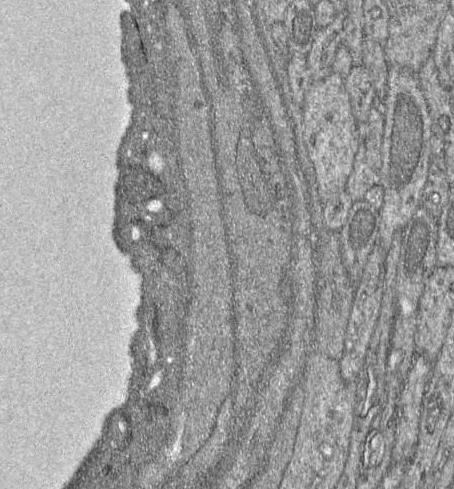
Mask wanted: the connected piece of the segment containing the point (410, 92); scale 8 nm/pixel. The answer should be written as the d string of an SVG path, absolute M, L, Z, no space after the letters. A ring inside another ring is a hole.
M389 65L387 93L383 100L383 109L379 111L384 116L384 135L381 147L380 185L383 188L383 205L379 211L380 222L377 244L388 251L394 235L403 230L410 222L416 210L421 205L421 195L425 187L431 160L430 139L431 118L428 105L421 90L417 75L401 67Z

